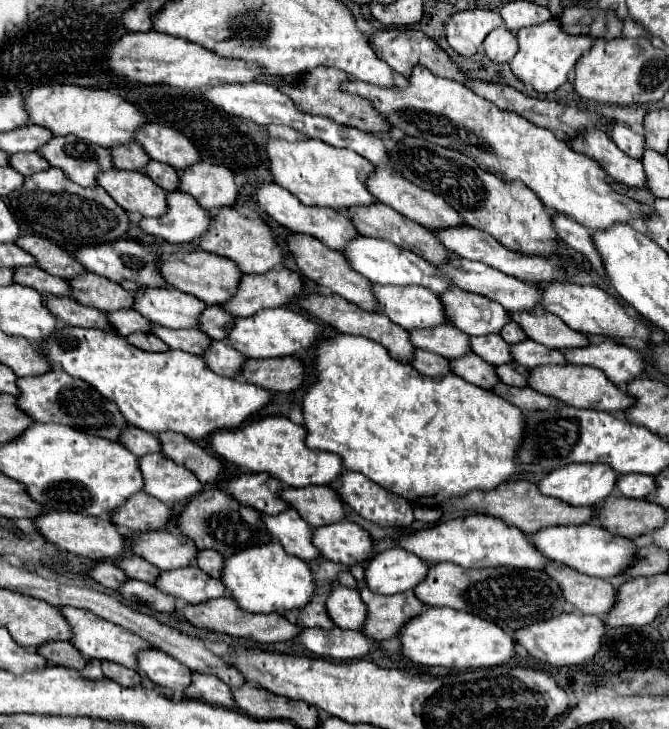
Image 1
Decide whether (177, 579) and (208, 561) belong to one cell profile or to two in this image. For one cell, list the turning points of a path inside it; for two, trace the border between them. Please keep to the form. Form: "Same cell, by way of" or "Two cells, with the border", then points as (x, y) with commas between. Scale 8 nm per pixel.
Two cells, with the border (195, 564), (197, 564), (197, 567), (199, 569), (202, 569), (202, 572), (205, 572), (207, 575), (210, 575), (215, 579), (221, 578)

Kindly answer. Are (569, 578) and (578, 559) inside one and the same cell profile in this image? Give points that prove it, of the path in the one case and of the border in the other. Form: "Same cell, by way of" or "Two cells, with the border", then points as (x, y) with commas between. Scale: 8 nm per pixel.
Two cells, with the border (550, 562), (556, 561), (585, 575), (600, 577), (601, 579), (613, 582)

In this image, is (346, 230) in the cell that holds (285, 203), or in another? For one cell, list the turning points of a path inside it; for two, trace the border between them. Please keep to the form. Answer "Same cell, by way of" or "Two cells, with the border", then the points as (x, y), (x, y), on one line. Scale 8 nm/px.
Same cell, by way of (314, 229)

